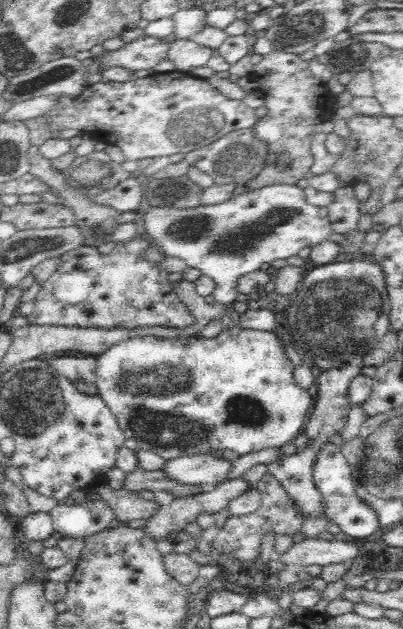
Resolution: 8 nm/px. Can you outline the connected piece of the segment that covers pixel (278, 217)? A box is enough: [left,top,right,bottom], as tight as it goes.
[138,183,332,304]

